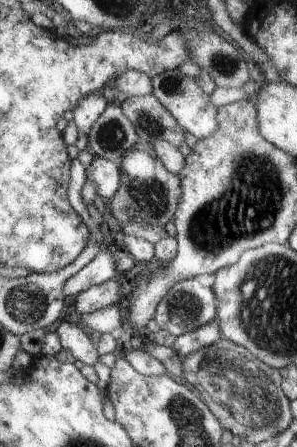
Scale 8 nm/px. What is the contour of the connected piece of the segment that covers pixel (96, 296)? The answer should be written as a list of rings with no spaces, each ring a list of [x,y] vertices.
[[[115,280],[91,286],[76,297],[74,307],[80,314],[92,314],[110,305],[120,305],[124,295],[123,289],[124,286],[118,285]]]

